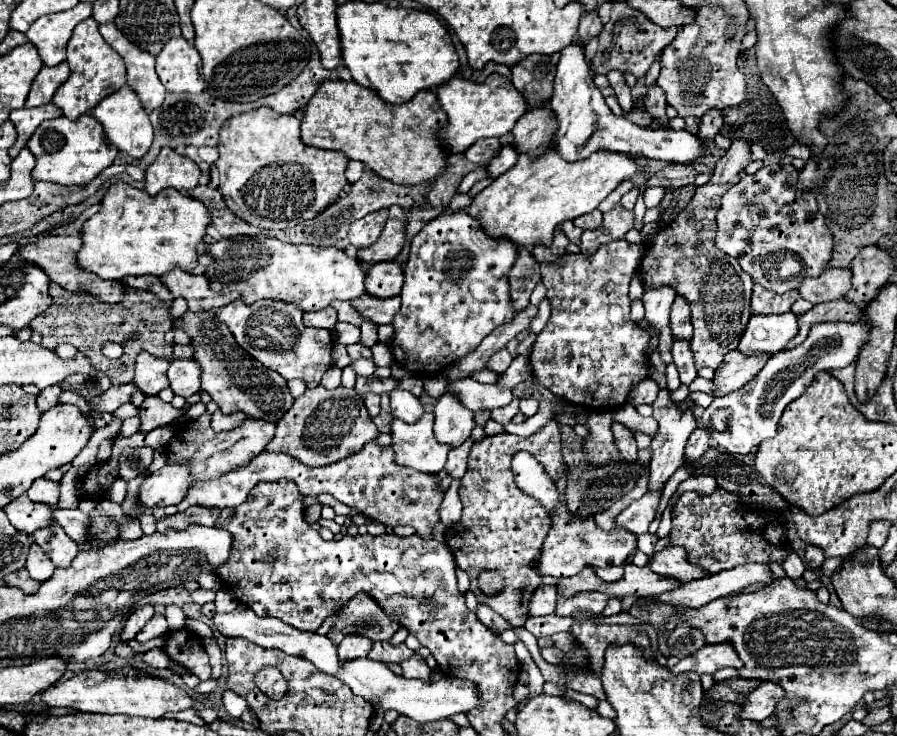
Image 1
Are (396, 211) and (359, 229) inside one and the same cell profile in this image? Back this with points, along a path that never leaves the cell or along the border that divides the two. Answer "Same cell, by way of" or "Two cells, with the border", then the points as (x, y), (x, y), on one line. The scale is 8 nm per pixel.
Two cells, with the border (358, 249), (366, 249), (376, 243), (388, 221), (389, 212), (387, 210)

